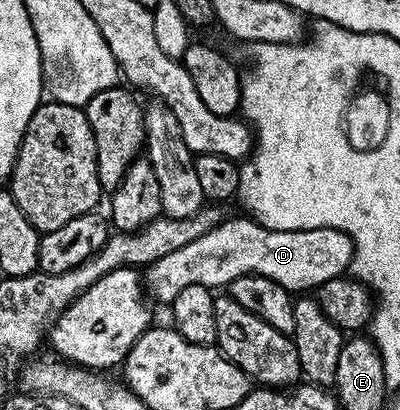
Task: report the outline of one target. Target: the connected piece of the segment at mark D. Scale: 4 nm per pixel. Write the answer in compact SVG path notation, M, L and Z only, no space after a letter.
M243 216L237 221L224 220L213 231L209 231L201 239L193 239L193 243L185 243L181 251L173 251L173 255L165 255L165 259L157 259L145 269L145 289L159 301L170 303L185 291L190 285L230 286L233 279L241 275L265 275L265 279L273 279L273 283L281 283L292 295L302 294L304 291L314 291L321 283L329 283L329 279L344 276L350 270L353 259L353 243L349 235L336 229L306 229L305 231L277 231L267 229L250 216Z

